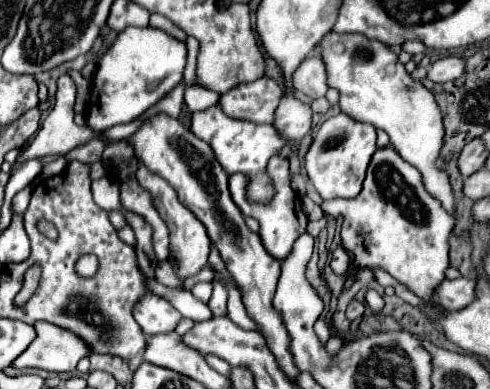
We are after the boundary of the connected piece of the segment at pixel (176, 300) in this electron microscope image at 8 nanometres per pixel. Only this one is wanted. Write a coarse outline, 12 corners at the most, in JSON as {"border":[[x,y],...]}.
{"border":[[147,282],[153,294],[193,322],[213,318],[209,306],[185,288]]}

